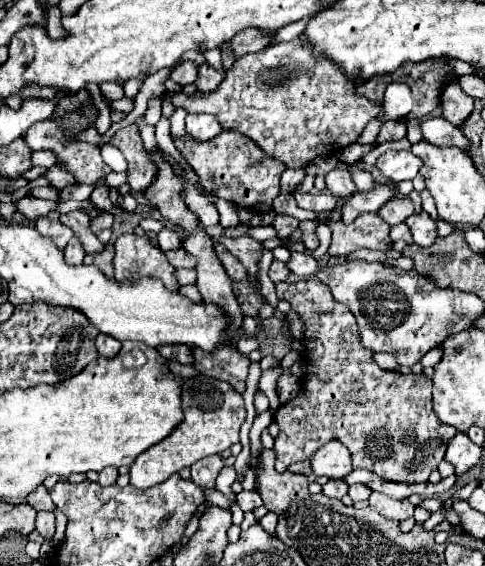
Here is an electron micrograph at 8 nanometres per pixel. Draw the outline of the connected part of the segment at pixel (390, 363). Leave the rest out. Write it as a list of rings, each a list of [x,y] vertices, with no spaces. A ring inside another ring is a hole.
[[[376,353],[374,361],[382,367],[382,369],[396,369],[400,371],[400,365],[396,363],[396,357],[392,353]]]

